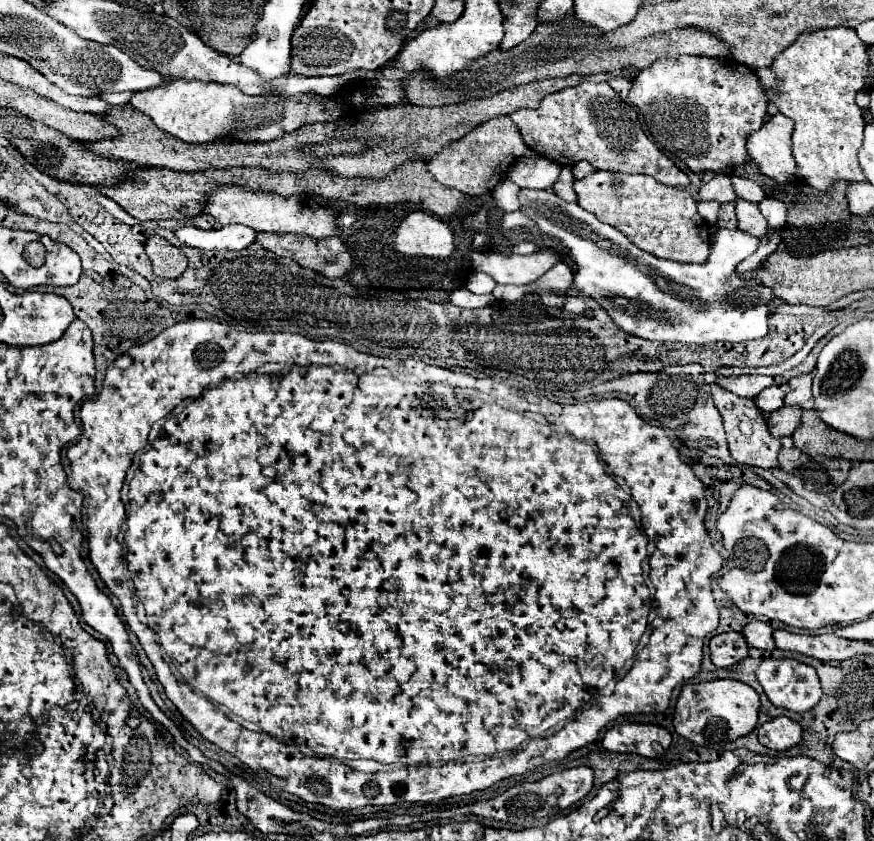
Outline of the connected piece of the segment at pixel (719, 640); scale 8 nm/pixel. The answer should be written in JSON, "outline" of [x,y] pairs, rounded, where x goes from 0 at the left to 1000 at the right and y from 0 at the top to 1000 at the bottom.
{"outline":[[[848,751],[820,754],[811,763],[814,787],[823,794],[834,794],[855,780],[855,763]]]}

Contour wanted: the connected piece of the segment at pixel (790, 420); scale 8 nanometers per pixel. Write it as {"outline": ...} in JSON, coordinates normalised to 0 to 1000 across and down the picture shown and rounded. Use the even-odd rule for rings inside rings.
{"outline":[[[894,483],[894,488],[887,488],[878,499],[880,514],[889,521],[905,518],[916,502],[916,490],[919,488],[912,488],[910,483]]]}

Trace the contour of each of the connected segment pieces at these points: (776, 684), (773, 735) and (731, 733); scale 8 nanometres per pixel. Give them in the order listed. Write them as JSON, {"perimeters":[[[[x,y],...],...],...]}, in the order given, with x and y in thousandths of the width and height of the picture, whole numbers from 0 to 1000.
{"perimeters":[[[[910,782],[875,785],[866,797],[866,809],[873,816],[873,823],[878,825],[880,835],[884,839],[891,839],[891,842],[898,842],[905,847],[923,847],[939,830],[939,816],[937,816],[937,804],[932,799],[932,794],[926,790],[919,790]]],[[[898,851],[884,854],[866,866],[866,878],[882,892],[900,892],[916,882],[916,863]]],[[[814,809],[800,813],[784,813],[779,818],[770,849],[770,863],[772,870],[788,882],[825,892],[827,885],[857,873],[866,863],[866,849],[868,828],[859,816],[843,809]]]]}

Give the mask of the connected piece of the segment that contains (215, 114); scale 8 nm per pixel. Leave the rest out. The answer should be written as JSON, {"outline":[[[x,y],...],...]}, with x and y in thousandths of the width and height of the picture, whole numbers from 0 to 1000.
{"outline":[[[200,95],[191,102],[157,109],[150,117],[150,126],[168,136],[182,155],[209,169],[248,169],[257,164],[267,164],[269,169],[310,169],[342,155],[347,147],[381,145],[392,136],[390,128],[358,119],[356,109],[340,117],[283,114],[269,102],[225,95]]]}

